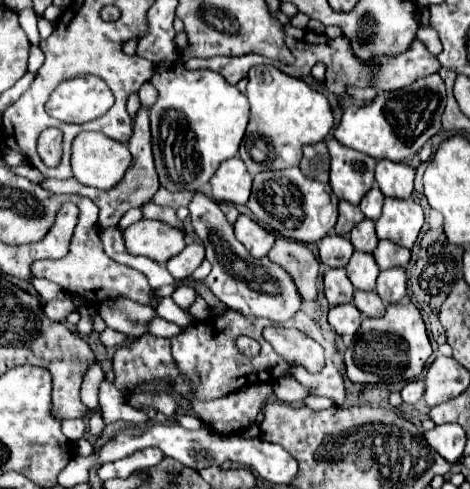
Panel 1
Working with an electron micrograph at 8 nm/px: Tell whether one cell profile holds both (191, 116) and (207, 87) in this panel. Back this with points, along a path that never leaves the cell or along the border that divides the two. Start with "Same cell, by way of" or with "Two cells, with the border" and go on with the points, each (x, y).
Same cell, by way of (201, 102)

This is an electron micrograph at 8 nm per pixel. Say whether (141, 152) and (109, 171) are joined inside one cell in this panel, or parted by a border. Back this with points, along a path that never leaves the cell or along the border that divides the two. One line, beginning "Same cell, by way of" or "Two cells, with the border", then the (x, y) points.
Two cells, with the border (86, 186), (103, 191), (117, 186), (131, 166), (132, 155), (128, 144)

